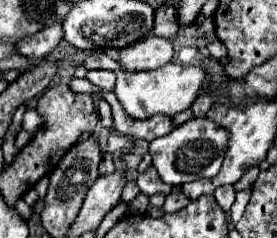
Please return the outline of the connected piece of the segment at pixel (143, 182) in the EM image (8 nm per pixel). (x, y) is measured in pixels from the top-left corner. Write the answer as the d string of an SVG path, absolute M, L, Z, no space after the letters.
M148 167L144 173L138 173L138 179L136 179L136 183L138 183L138 187L140 187L140 191L144 193L144 195L154 195L154 193L164 193L164 195L168 195L172 189L160 179L160 175L158 175L158 171L154 169L154 167Z

